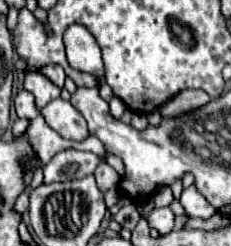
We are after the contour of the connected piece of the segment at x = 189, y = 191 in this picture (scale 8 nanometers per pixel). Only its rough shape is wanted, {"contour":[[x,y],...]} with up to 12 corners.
{"contour":[[183,189],[181,205],[189,217],[209,219],[215,209],[195,189]]}

